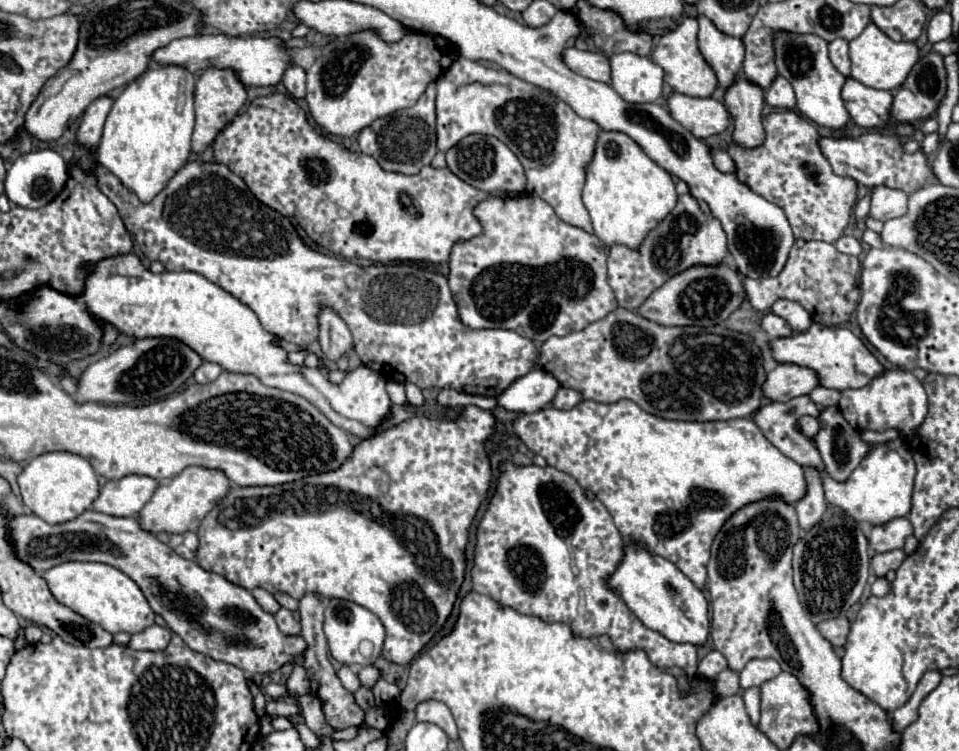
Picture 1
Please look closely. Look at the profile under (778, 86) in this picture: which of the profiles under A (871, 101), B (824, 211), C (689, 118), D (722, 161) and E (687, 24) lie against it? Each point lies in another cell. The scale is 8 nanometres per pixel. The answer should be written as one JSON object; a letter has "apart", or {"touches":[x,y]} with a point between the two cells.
{"A":"apart","B":{"touches":[782,108]},"C":"apart","D":"apart","E":"apart"}

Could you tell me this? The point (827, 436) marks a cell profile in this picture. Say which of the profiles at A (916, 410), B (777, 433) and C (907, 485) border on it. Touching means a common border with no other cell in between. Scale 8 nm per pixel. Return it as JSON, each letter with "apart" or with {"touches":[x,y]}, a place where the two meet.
{"A":{"touches":[846,419]},"B":{"touches":[819,455]},"C":{"touches":[851,472]}}

